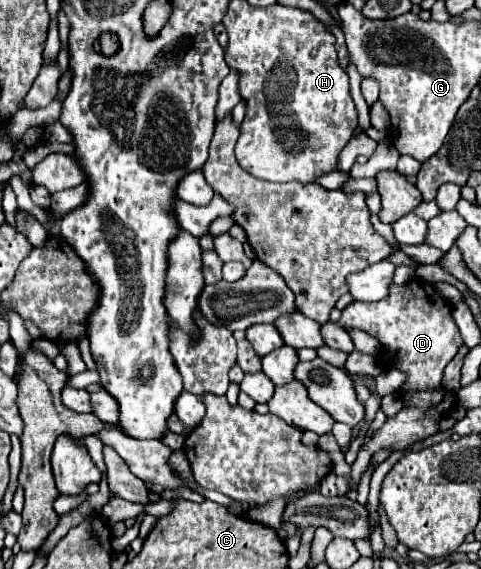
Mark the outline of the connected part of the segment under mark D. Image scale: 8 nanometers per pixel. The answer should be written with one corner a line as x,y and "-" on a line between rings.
412,280
406,286
392,284
390,294
378,302
352,302
348,308
342,310
338,326
346,330
358,328
374,336
378,342
384,344
382,360
396,362
396,368
408,374
408,380
400,388
404,396
404,408
394,418
386,420
386,424
368,442
366,450
358,452
358,458
352,464
352,488
356,488
360,484
362,472
368,466
368,460
376,450
386,446
394,450
404,450
412,442
438,432
438,420
456,402
454,394
446,392
440,384
442,372
462,346
462,338
458,326
450,316
450,304
438,296
432,284
422,284
422,280

